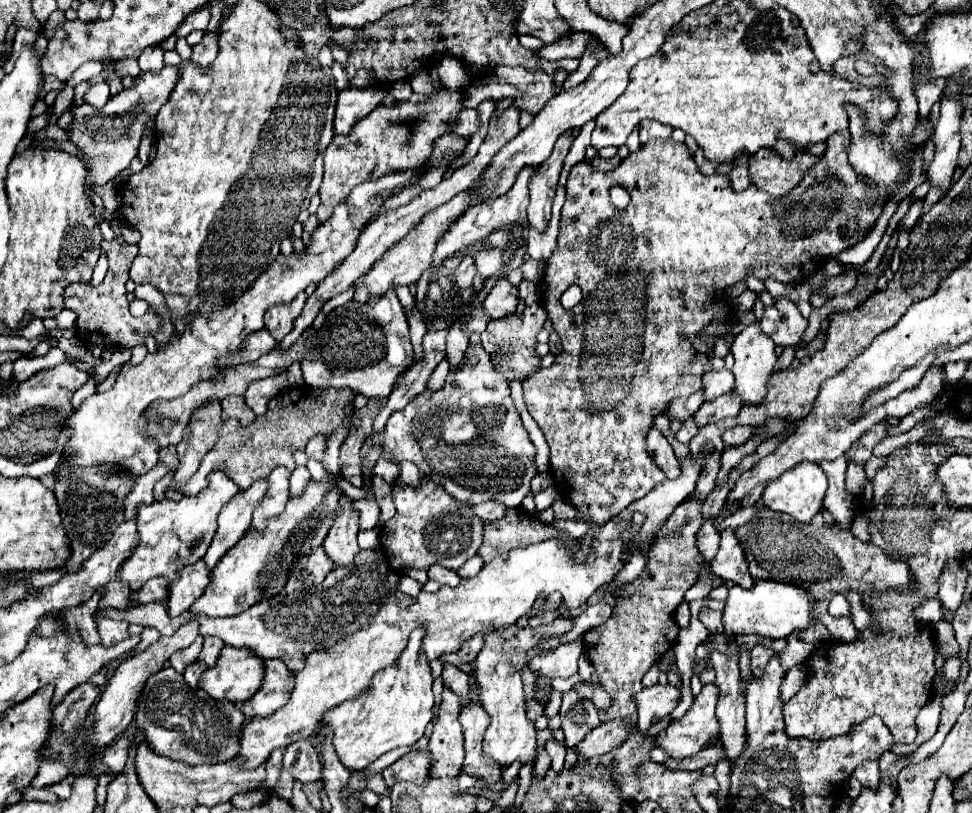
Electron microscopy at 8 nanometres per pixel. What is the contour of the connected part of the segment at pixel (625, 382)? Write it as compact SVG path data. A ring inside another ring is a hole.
M848 130L836 132L834 136L830 136L826 140L826 144L828 144L826 154L836 154L836 158L826 158L824 156L810 170L810 176L814 176L814 178L806 176L806 180L802 180L800 186L794 192L790 192L788 196L784 196L780 200L778 198L766 198L764 200L764 192L760 192L754 186L748 186L746 192L734 192L734 190L730 190L730 178L728 176L720 176L720 174L704 176L696 168L694 158L688 152L686 144L676 142L672 138L668 138L668 140L650 140L638 152L630 154L628 158L624 158L620 162L620 166L610 170L610 172L598 172L588 162L574 164L574 168L570 170L568 182L566 182L566 204L562 208L560 234L558 234L558 240L556 240L556 250L550 256L550 260L546 262L546 270L544 270L544 284L546 284L544 286L544 296L546 296L544 310L546 310L550 322L554 324L554 328L556 328L556 332L558 332L558 336L562 340L562 352L556 354L556 358L554 358L550 368L538 370L522 386L524 386L524 404L526 404L528 412L530 412L530 416L536 420L536 424L544 432L546 442L550 446L550 470L554 472L552 474L554 484L556 484L556 488L562 488L560 494L570 504L574 504L574 508L578 510L578 516L592 518L596 524L606 524L606 520L610 520L610 516L616 516L618 512L622 512L622 508L628 508L634 500L646 496L646 492L654 490L656 484L666 480L664 472L658 466L654 466L654 460L650 460L650 454L646 452L646 432L650 432L654 418L658 414L666 412L666 404L670 404L670 400L686 398L692 392L702 388L702 374L708 368L709 355L713 354L713 351L709 351L709 354L696 354L696 350L690 340L692 340L692 336L698 336L706 328L706 324L712 320L712 316L719 315L720 310L723 310L716 308L722 308L727 304L727 301L718 301L718 297L721 300L726 298L724 293L720 293L720 291L723 292L728 286L740 282L746 274L754 276L758 280L764 280L766 276L772 276L772 278L776 278L776 280L780 280L784 284L796 282L796 280L802 278L804 272L816 270L826 258L832 258L834 254L838 254L838 252L848 248L850 242L840 238L840 228L842 228L842 224L846 224L846 220L850 216L858 218L860 236L864 236L866 230L870 230L876 224L876 220L880 218L882 208L878 204L886 198L886 192L884 190L880 192L876 188L870 188L868 184L864 186L862 182L858 182L856 172L850 168L850 164L846 160L846 152L850 148L850 132ZM612 186L622 186L622 188L628 190L628 194L632 196L628 208L618 210L618 208L612 206L612 202L608 198L608 190ZM572 284L578 284L582 288L584 300L582 300L582 304L574 306L572 310L566 310L560 304L560 296Z

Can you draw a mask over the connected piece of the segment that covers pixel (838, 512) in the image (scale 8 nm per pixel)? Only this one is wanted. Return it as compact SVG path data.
M840 456L834 462L822 462L820 466L828 476L828 492L824 498L824 508L834 516L834 522L838 526L848 530L854 520L854 496L844 490L844 472L848 466L848 456Z

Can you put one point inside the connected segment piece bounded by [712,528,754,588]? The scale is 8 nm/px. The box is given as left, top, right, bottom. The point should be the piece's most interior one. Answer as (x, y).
(730, 563)

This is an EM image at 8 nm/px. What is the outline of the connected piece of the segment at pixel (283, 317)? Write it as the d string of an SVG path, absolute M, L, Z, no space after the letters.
M299 293L298 296L290 304L278 304L274 308L266 310L264 322L272 322L270 324L270 334L280 342L290 330L292 330L292 322L300 316L302 306L305 305L308 296L306 293Z

